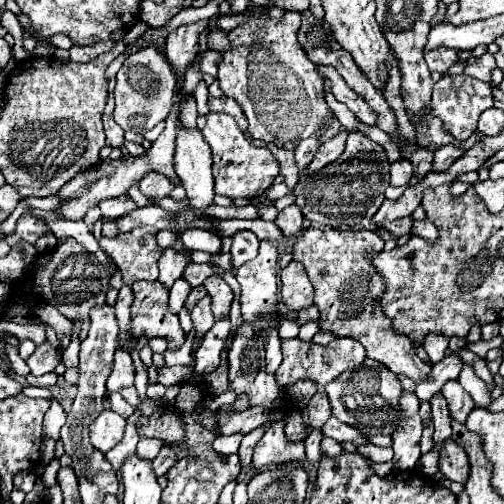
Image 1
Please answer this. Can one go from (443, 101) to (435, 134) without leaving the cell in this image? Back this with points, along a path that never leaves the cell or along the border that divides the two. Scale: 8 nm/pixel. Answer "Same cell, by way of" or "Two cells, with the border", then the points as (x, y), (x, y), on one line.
Two cells, with the border (431, 103), (433, 113), (443, 120), (444, 128), (450, 131), (453, 137), (465, 140), (477, 130)

